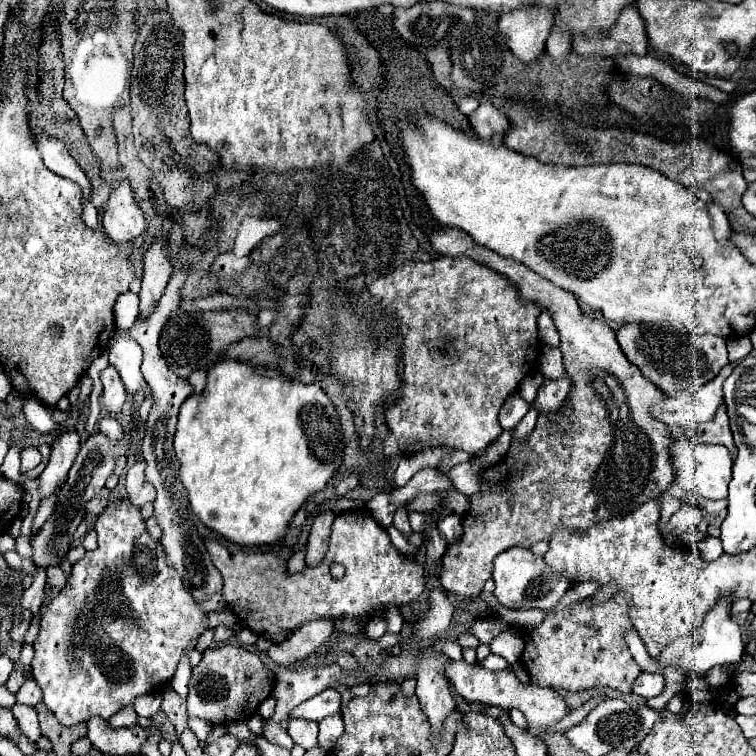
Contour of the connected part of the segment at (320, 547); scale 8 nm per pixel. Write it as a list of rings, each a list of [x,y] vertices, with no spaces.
[[[327,512],[327,514],[321,514],[315,518],[307,546],[305,546],[305,564],[307,566],[319,566],[325,560],[333,520],[335,520],[333,512]]]

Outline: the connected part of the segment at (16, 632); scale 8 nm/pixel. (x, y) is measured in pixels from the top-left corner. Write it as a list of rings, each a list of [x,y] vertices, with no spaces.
[[[21,620],[21,622],[13,622],[13,628],[11,628],[11,640],[15,640],[17,644],[23,644],[23,636],[29,628],[29,620]]]

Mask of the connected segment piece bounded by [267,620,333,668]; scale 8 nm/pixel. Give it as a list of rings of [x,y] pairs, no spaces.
[[[331,620],[307,622],[299,630],[295,630],[285,642],[273,644],[267,654],[273,662],[279,662],[281,666],[291,668],[297,662],[305,660],[309,654],[317,652],[319,646],[323,646],[327,642],[331,632],[333,632]]]

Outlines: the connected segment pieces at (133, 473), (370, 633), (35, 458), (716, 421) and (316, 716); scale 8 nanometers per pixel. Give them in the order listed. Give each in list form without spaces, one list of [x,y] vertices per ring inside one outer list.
[[[135,462],[125,474],[125,488],[129,500],[139,508],[155,500],[155,488],[145,480],[143,472],[145,472],[145,462]]]
[[[376,616],[371,618],[366,627],[365,634],[368,638],[372,640],[377,640],[387,633],[386,621],[383,617]]]
[[[23,448],[21,450],[21,474],[31,472],[41,462],[41,454],[37,448]]]
[[[725,404],[719,406],[719,412],[715,412],[713,420],[699,424],[699,436],[703,442],[715,442],[715,444],[723,444],[731,450],[733,458],[735,458],[735,444],[733,444],[733,436],[729,430],[729,420],[727,420],[727,412],[725,412]]]
[[[323,690],[319,696],[313,696],[305,702],[301,702],[299,706],[295,706],[289,712],[289,718],[305,718],[305,720],[323,720],[327,716],[333,716],[339,712],[339,704],[341,704],[341,696],[337,690]]]

